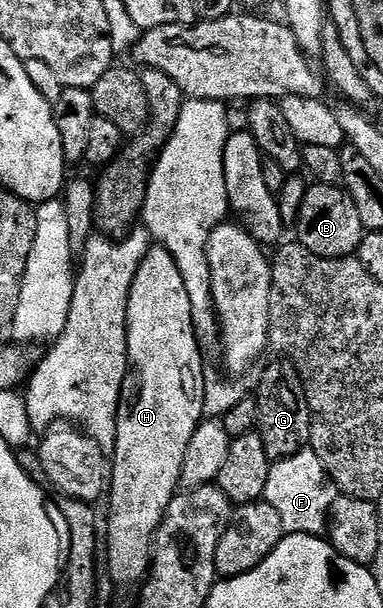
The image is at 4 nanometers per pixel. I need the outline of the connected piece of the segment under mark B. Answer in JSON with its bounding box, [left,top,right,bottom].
[297,183,365,257]

